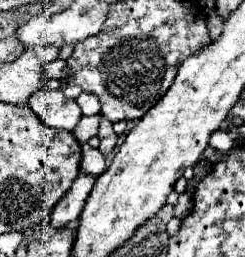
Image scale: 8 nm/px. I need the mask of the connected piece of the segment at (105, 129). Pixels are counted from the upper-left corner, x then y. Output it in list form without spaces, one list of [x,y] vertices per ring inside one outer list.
[[[99,115],[99,139],[101,139],[101,153],[109,155],[113,151],[113,147],[117,145],[117,135],[111,127],[111,121],[107,121],[103,115]]]

